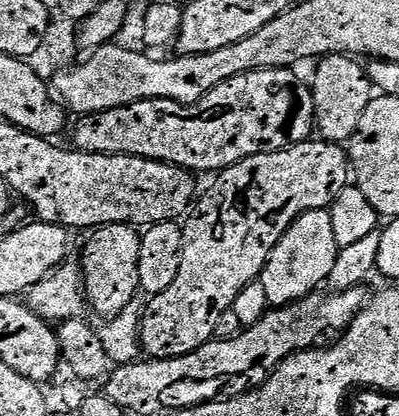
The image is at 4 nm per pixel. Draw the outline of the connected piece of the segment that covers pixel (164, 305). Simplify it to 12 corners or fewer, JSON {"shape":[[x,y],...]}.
{"shape":[[310,138],[220,173],[139,344],[199,350],[305,212],[351,180]]}

